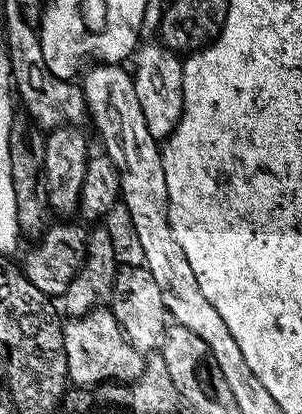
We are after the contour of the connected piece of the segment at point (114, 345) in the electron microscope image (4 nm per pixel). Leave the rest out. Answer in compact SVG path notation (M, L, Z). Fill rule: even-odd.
M92 309L81 318L70 318L64 324L68 378L83 387L104 385L110 381L132 383L145 368L142 352L125 339L117 318L109 309Z

